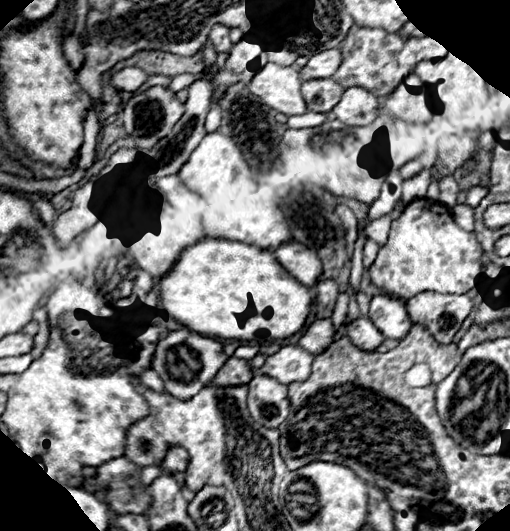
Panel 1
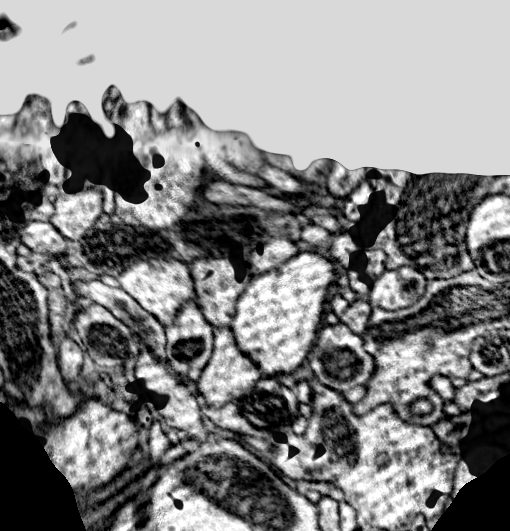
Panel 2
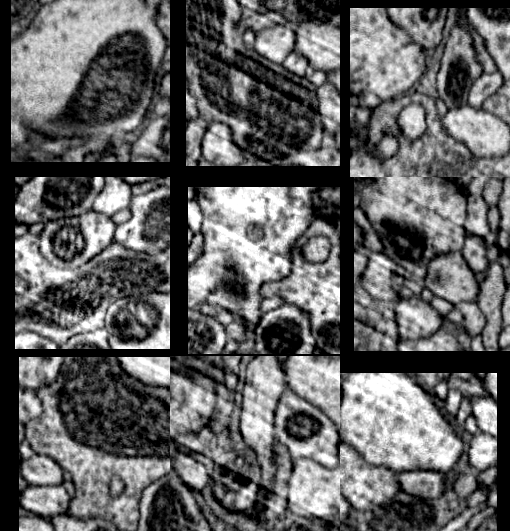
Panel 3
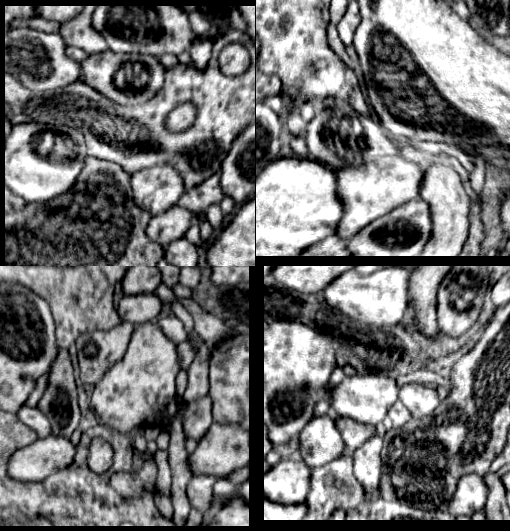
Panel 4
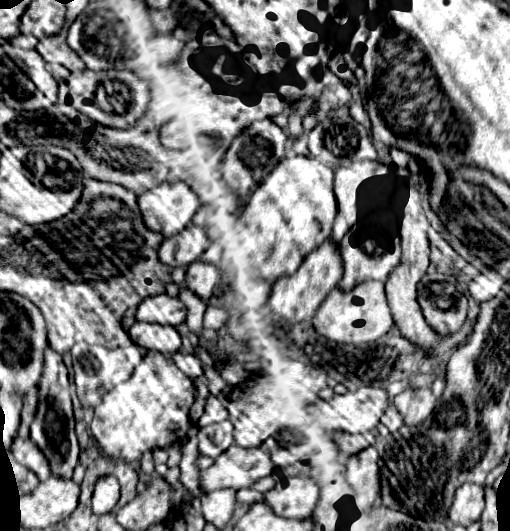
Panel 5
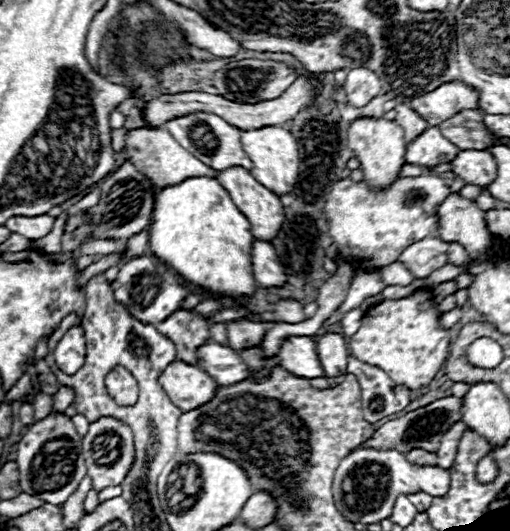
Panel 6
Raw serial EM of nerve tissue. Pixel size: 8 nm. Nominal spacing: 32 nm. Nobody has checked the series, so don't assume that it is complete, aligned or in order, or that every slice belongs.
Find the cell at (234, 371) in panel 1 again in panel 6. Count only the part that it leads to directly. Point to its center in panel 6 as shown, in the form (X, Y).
(187, 331)

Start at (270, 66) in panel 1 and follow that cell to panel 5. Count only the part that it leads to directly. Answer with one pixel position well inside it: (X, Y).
(354, 412)

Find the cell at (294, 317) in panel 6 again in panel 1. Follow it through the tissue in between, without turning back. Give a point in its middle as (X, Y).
(327, 292)

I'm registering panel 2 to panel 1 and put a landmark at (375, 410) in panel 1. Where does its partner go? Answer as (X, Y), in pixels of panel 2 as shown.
(422, 186)

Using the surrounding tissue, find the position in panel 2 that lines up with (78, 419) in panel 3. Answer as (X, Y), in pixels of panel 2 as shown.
(405, 223)

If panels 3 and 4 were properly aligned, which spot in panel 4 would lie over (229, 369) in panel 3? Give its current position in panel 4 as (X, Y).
(476, 174)

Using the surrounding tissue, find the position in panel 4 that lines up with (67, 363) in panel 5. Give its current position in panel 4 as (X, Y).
(72, 352)

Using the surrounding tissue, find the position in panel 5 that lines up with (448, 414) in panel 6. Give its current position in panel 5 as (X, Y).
(61, 457)

